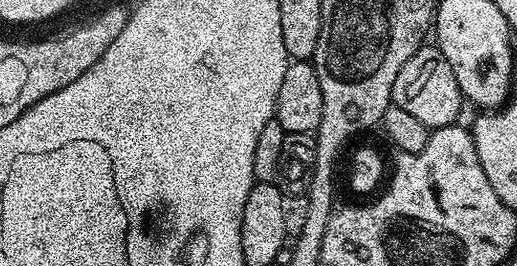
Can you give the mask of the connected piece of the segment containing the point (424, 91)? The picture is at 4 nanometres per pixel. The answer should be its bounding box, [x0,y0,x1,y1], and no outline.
[392,46,466,130]

